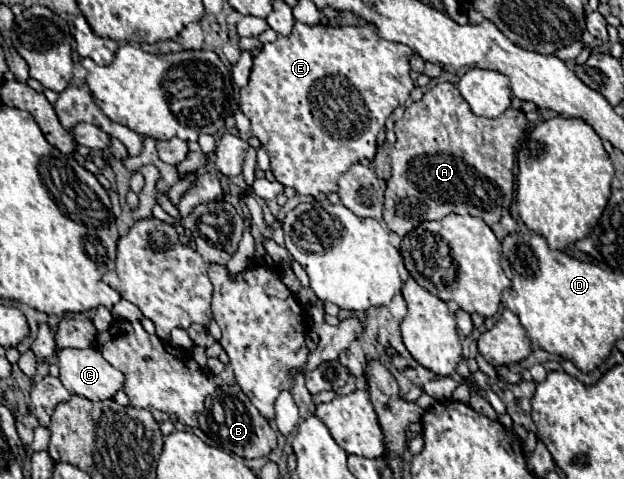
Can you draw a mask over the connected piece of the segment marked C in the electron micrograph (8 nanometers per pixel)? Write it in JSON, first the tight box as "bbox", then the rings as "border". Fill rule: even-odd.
{"bbox":[56,348,124,402],"border":[[[96,348],[60,350],[56,364],[66,390],[92,402],[114,398],[124,388],[124,374],[108,364]]]}

